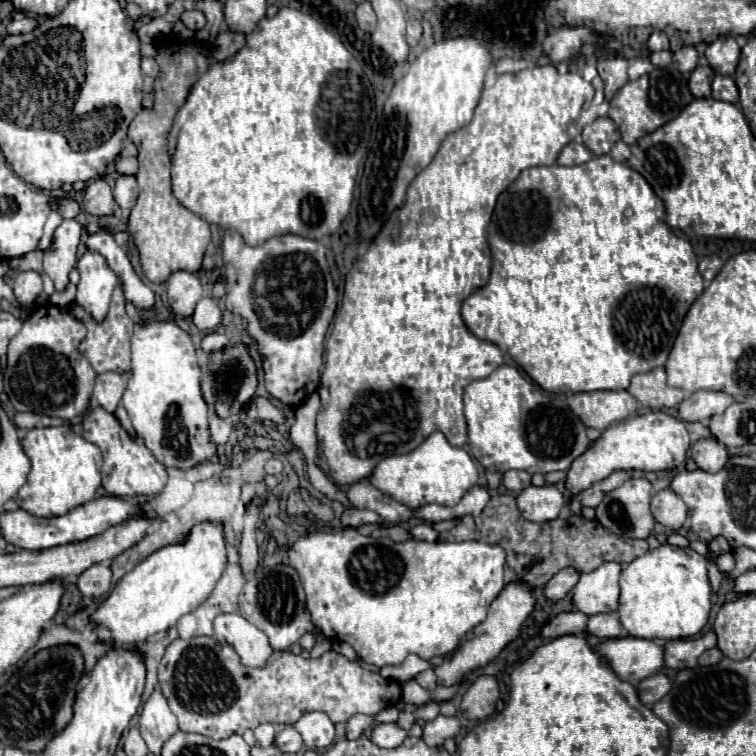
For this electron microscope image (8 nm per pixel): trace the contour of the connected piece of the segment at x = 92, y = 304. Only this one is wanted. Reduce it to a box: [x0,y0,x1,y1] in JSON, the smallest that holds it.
[76,252,116,322]

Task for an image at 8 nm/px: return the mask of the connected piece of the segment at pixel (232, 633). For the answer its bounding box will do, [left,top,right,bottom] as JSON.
[214,612,272,666]

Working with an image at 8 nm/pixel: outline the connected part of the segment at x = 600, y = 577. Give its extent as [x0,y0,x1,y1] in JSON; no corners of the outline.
[572,562,622,616]

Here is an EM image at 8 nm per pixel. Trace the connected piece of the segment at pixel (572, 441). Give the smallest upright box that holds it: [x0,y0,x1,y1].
[464,364,590,474]

